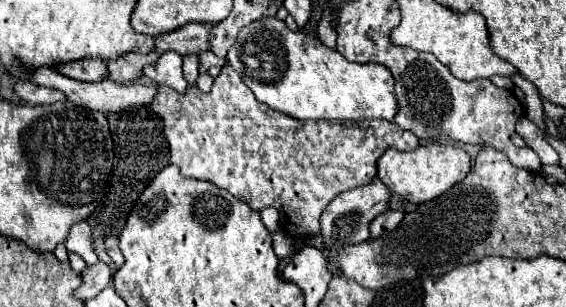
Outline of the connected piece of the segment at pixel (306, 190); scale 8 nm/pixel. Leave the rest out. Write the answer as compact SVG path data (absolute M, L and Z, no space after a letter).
M224 66L206 94L198 86L190 86L186 94L178 94L168 86L158 86L152 110L164 120L164 134L170 144L170 162L188 178L214 182L228 190L236 200L246 202L252 210L272 206L280 212L280 224L292 238L320 234L320 214L340 192L370 182L376 174L376 160L386 148L414 150L420 140L396 126L394 122L300 122L284 112L276 112L264 102L258 102L242 78Z

